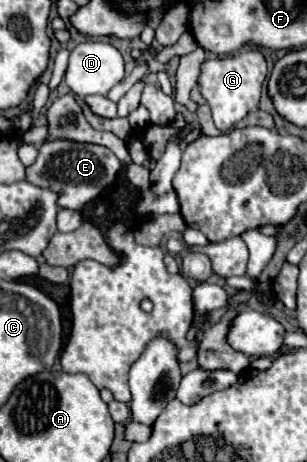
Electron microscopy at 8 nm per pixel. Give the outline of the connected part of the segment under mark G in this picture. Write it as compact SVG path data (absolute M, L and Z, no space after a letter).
M243 49L223 59L207 59L203 63L199 87L201 87L201 95L207 99L211 107L213 121L219 131L229 131L233 123L237 123L251 109L257 107L265 77L267 77L267 63L257 49Z

